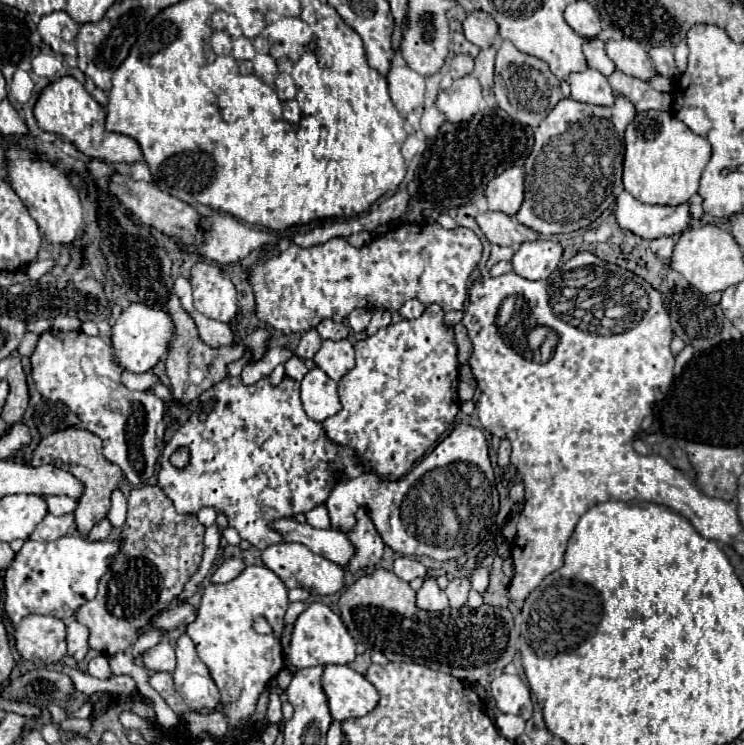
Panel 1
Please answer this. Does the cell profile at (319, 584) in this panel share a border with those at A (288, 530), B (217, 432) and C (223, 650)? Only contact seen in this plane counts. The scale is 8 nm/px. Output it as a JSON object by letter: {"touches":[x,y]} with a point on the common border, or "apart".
{"A":{"touches":[315,553]},"B":{"touches":[272,544]},"C":{"touches":[276,574]}}

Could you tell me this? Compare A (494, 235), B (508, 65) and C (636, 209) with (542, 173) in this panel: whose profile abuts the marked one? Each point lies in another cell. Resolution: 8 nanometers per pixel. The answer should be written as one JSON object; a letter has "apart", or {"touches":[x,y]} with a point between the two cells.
{"A":{"touches":[526,226]},"B":{"touches":[549,112]},"C":{"touches":[615,198]}}

